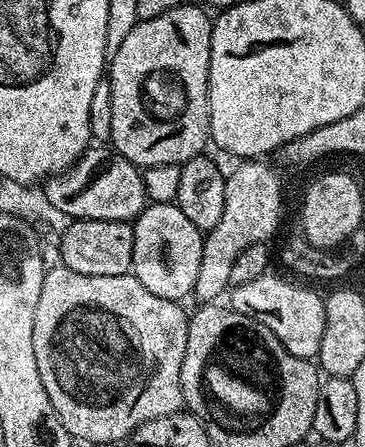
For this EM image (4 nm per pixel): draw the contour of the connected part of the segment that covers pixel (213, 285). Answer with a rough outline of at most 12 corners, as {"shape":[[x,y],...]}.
{"shape":[[257,158],[225,177],[223,215],[204,233],[201,302],[224,297],[235,258],[272,241],[281,176]]}

